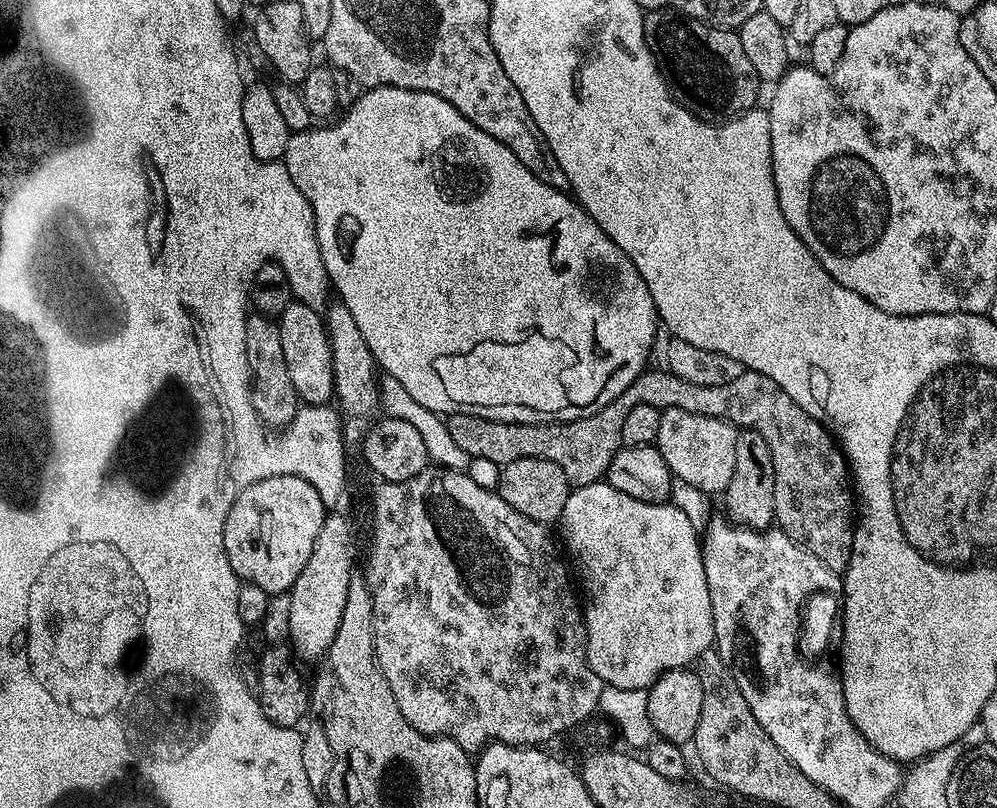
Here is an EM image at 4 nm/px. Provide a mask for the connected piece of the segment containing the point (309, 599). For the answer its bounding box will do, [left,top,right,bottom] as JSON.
[288,514,356,661]

